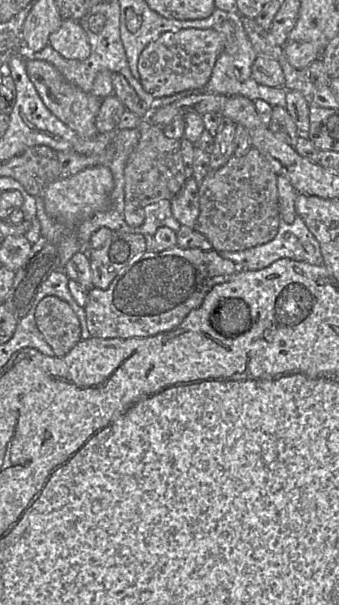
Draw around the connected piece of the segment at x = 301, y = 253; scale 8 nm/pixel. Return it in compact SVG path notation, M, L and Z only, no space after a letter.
M298 215L291 224L288 224L281 219L278 234L268 243L241 251L221 251L218 253L223 258L233 261L240 270L260 270L282 258L304 261L317 266L323 265L323 256L320 244L312 232L308 229L302 217Z

